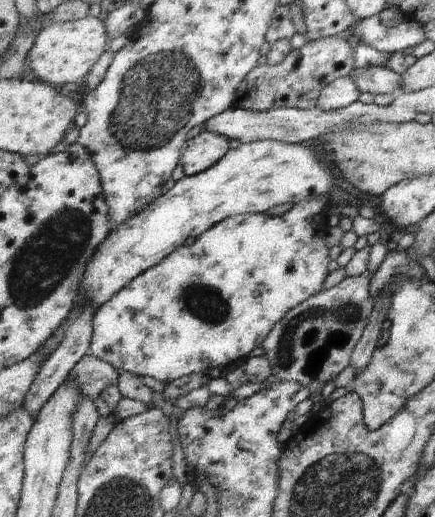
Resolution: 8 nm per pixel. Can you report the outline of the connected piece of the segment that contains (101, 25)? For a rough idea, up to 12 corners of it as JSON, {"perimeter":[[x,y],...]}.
{"perimeter":[[51,22],[28,55],[32,77],[81,85],[108,51],[105,23]]}

